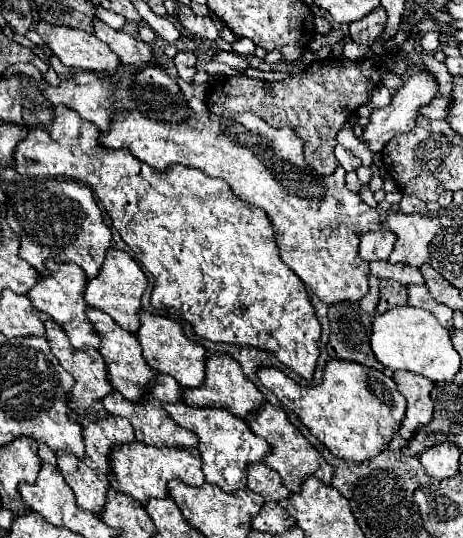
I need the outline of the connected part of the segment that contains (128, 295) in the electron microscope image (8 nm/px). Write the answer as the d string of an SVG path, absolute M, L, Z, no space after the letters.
M109 249L105 255L101 273L87 283L85 301L89 303L89 307L95 307L95 309L111 315L113 321L121 329L125 329L129 333L137 333L141 327L139 311L141 311L141 295L145 293L145 289L147 289L147 277L141 271L141 267L133 261L133 257L125 251Z

